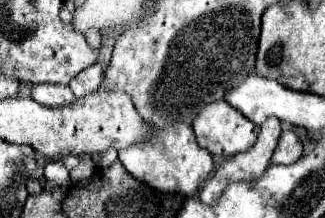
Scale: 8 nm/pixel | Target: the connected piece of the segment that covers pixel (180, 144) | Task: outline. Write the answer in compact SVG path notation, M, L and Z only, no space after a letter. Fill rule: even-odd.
M176 123L176 127L166 129L152 127L152 135L144 143L136 143L118 151L118 159L138 181L160 193L180 193L184 197L194 197L214 167L212 155L198 147L192 135L192 127L186 123Z

